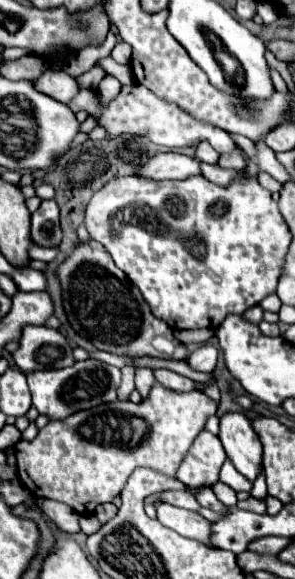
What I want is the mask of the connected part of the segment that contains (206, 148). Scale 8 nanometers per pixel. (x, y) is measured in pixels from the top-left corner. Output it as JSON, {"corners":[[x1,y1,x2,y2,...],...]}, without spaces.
{"corners":[[206,141,198,143,198,147,196,147,196,159,198,159,198,161,214,165,214,163,218,161,218,157,220,157,220,155,210,147,210,143,206,143]]}

